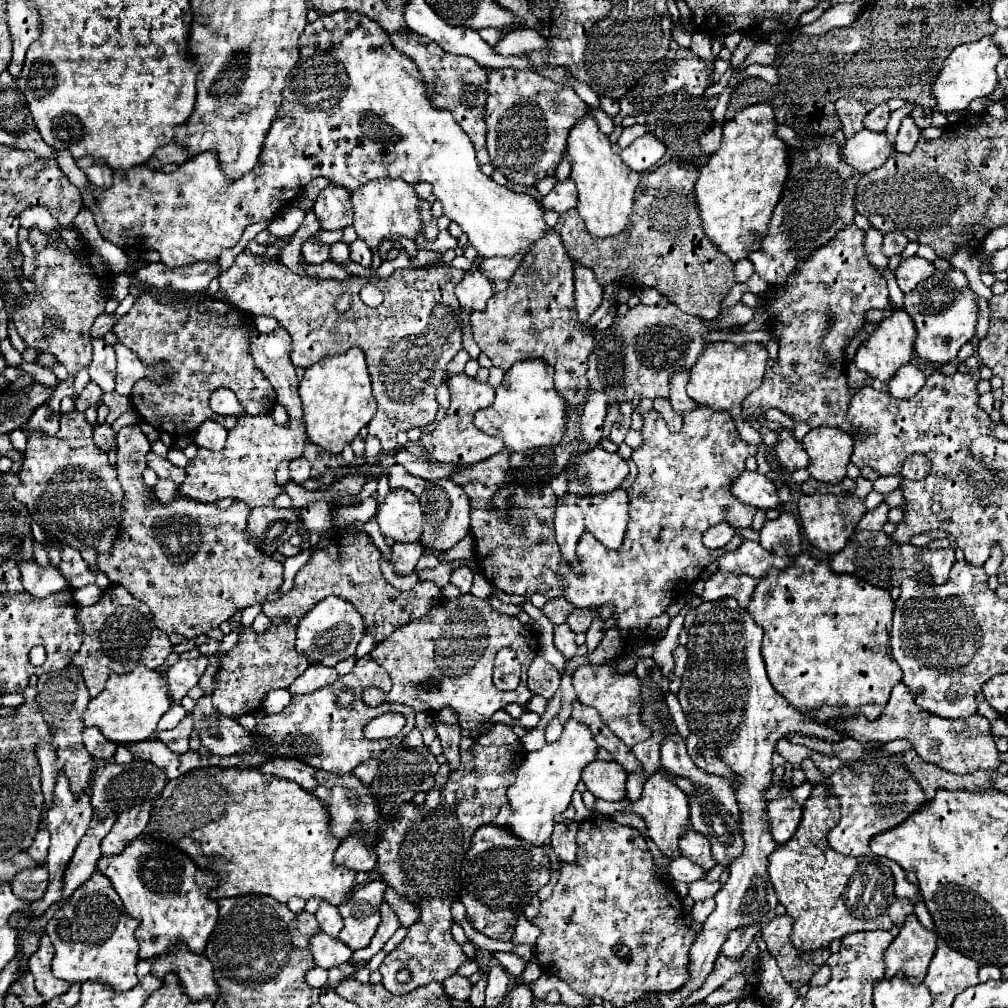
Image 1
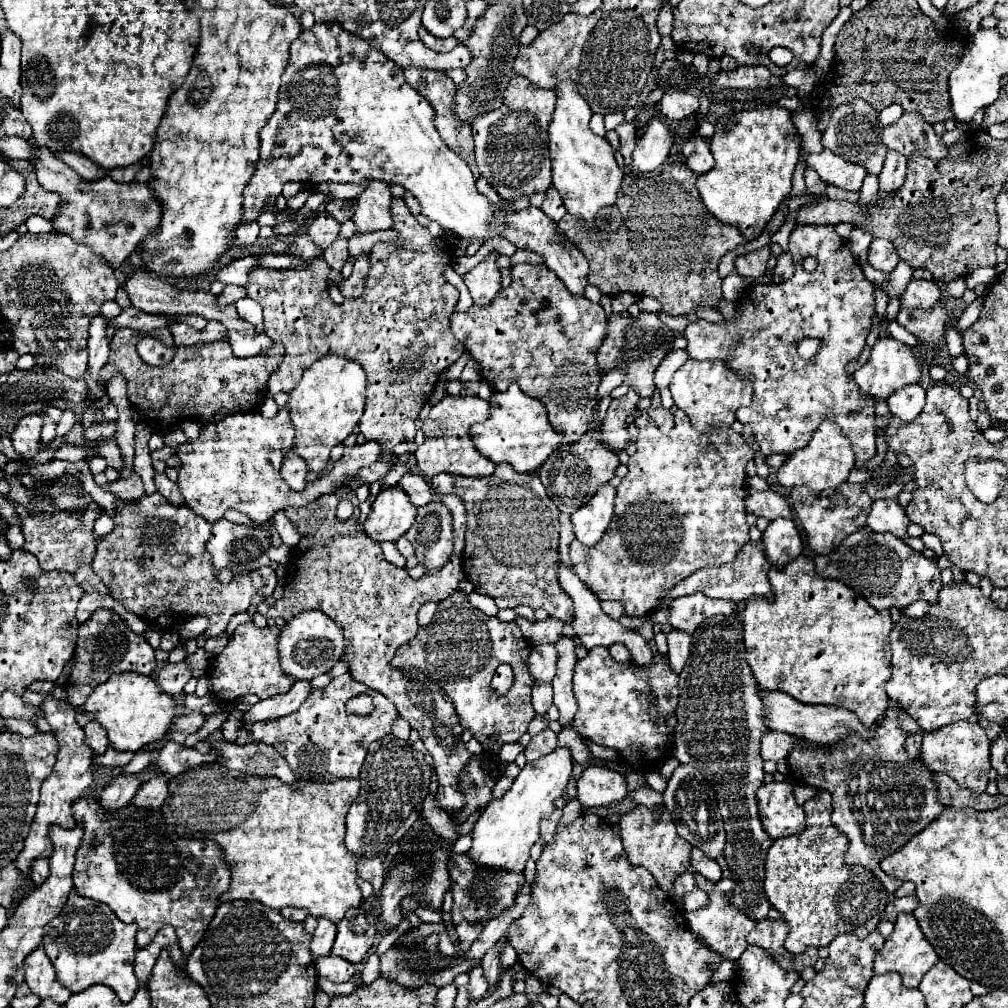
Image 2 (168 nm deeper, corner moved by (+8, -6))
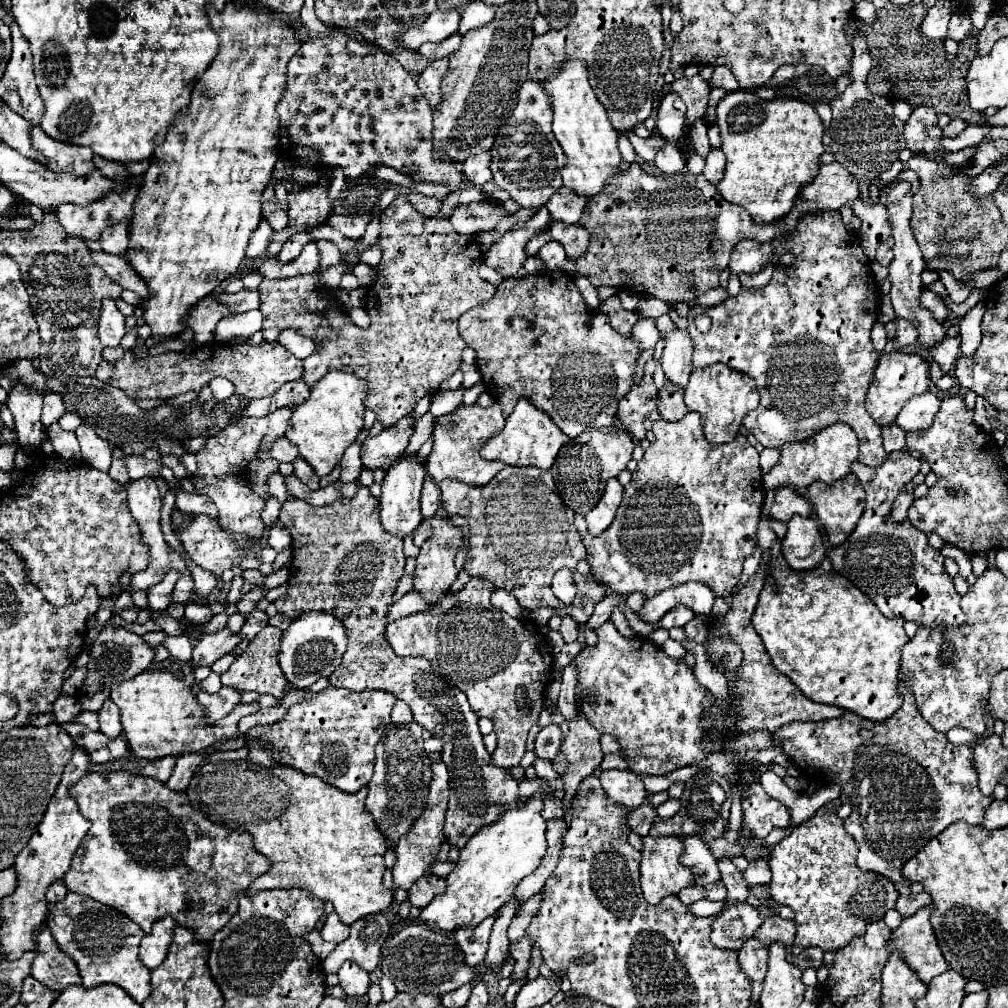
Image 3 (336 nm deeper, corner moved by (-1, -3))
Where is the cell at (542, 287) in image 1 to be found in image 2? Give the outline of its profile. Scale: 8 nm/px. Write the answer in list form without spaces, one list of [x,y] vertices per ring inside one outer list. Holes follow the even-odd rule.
[[[515,265],[511,275],[511,285],[501,289],[489,305],[473,305],[465,313],[453,313],[449,319],[451,331],[479,363],[481,379],[491,391],[507,391],[515,381],[525,395],[535,397],[545,405],[553,429],[563,433],[569,443],[575,443],[575,439],[593,429],[595,409],[599,405],[597,387],[601,383],[597,349],[607,335],[607,315],[599,303],[571,295],[563,281],[545,265]]]

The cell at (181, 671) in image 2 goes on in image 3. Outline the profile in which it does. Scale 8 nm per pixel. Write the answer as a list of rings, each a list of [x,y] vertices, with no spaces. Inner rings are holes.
[[[220,630],[214,634],[204,634],[202,640],[194,646],[190,666],[212,666],[220,656],[230,652],[234,646],[240,644],[238,634],[230,634],[228,630]]]

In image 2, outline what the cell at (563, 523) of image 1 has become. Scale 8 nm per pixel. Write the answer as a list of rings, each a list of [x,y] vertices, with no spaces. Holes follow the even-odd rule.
[[[565,565],[559,567],[559,583],[561,583],[563,591],[565,591],[565,593],[573,599],[573,603],[575,603],[575,619],[571,621],[571,625],[573,625],[577,637],[581,639],[581,643],[583,643],[587,649],[593,649],[593,647],[597,647],[597,645],[609,647],[609,645],[613,645],[613,643],[623,643],[623,645],[629,649],[629,653],[631,653],[631,657],[633,657],[635,663],[639,663],[639,665],[651,665],[653,653],[651,653],[651,649],[647,647],[647,641],[645,641],[637,631],[627,629],[627,627],[623,627],[619,621],[615,621],[615,619],[611,619],[609,615],[605,615],[603,609],[601,609],[601,605],[599,605],[599,599],[595,597],[595,593],[589,591],[589,589],[583,585],[583,581],[581,581],[569,567],[565,567]]]

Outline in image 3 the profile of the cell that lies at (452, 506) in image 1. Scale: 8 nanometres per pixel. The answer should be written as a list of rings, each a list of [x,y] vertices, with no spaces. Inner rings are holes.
[[[430,516],[430,518],[426,518],[426,522],[430,524],[432,536],[422,544],[420,556],[416,558],[414,590],[418,590],[426,598],[428,604],[436,604],[444,596],[444,592],[448,592],[450,584],[458,576],[458,570],[454,566],[454,558],[456,558],[456,552],[458,552],[460,542],[462,542],[462,532],[446,516]]]

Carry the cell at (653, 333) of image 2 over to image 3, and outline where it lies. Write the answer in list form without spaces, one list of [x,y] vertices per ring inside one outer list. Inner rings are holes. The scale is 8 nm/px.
[[[612,296],[610,300],[606,302],[600,302],[598,310],[606,312],[610,316],[610,322],[612,322],[612,328],[620,334],[630,334],[632,332],[632,326],[638,322],[638,316],[634,312],[626,312],[622,306],[620,306],[620,298],[618,296]]]

